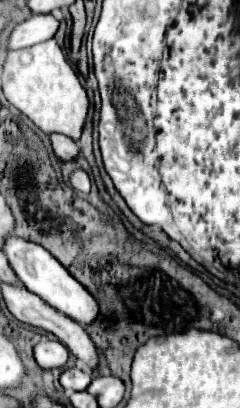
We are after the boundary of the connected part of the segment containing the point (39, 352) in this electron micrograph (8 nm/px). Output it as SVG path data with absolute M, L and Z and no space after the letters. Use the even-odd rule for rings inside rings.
M44 338L34 346L34 358L40 368L52 370L52 368L62 368L68 362L68 348L58 342L58 340L48 340Z

